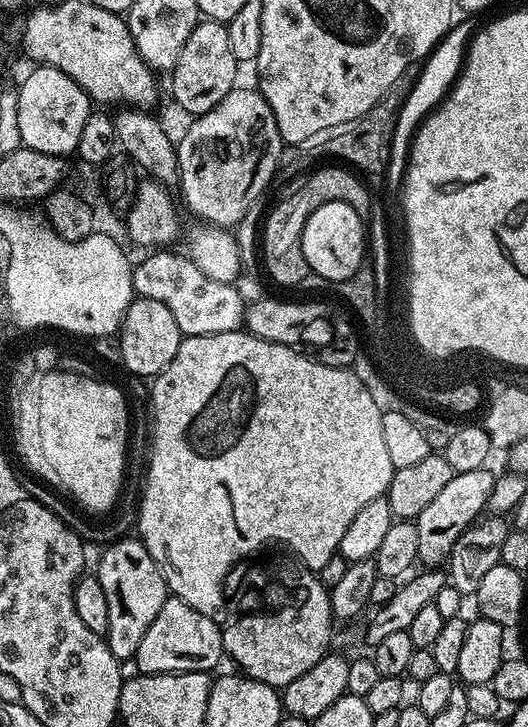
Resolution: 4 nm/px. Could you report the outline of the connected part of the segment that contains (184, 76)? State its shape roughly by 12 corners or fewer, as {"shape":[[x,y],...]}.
{"shape":[[201,19],[170,70],[192,118],[237,87],[227,23]]}

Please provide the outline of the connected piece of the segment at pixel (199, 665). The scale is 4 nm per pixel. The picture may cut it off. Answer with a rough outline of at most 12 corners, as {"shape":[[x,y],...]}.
{"shape":[[169,595],[134,657],[139,671],[211,673],[221,625]]}

